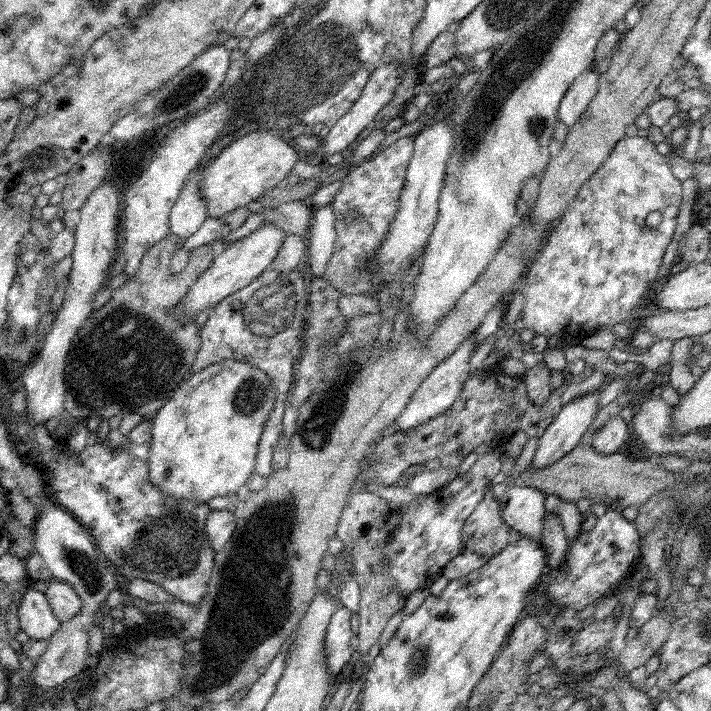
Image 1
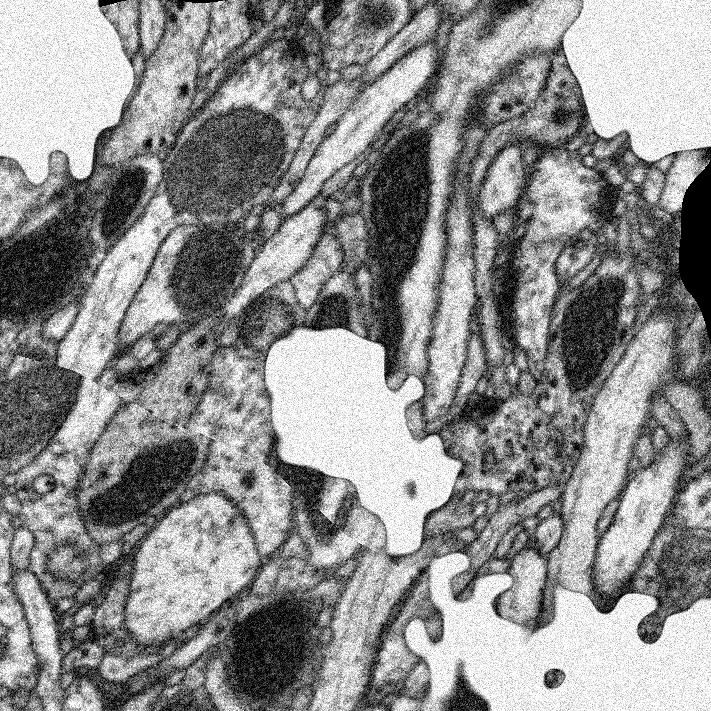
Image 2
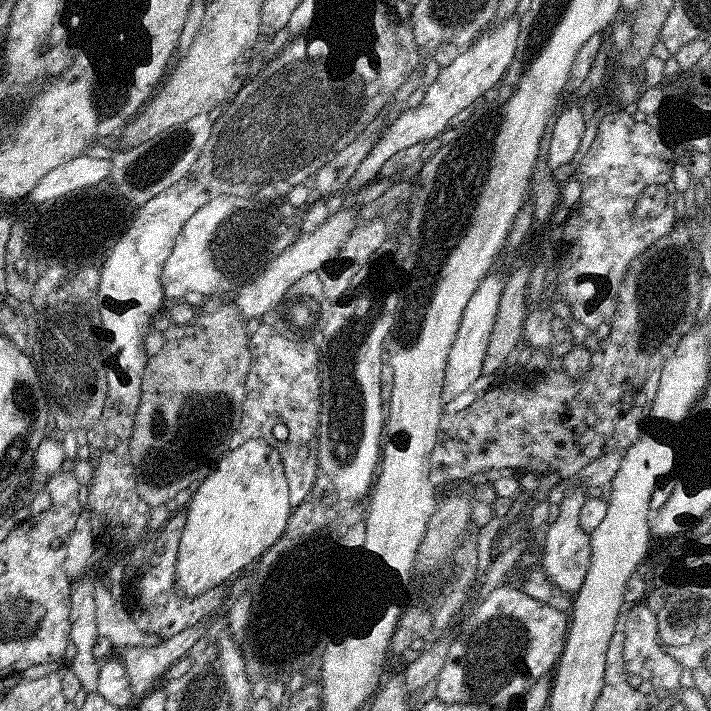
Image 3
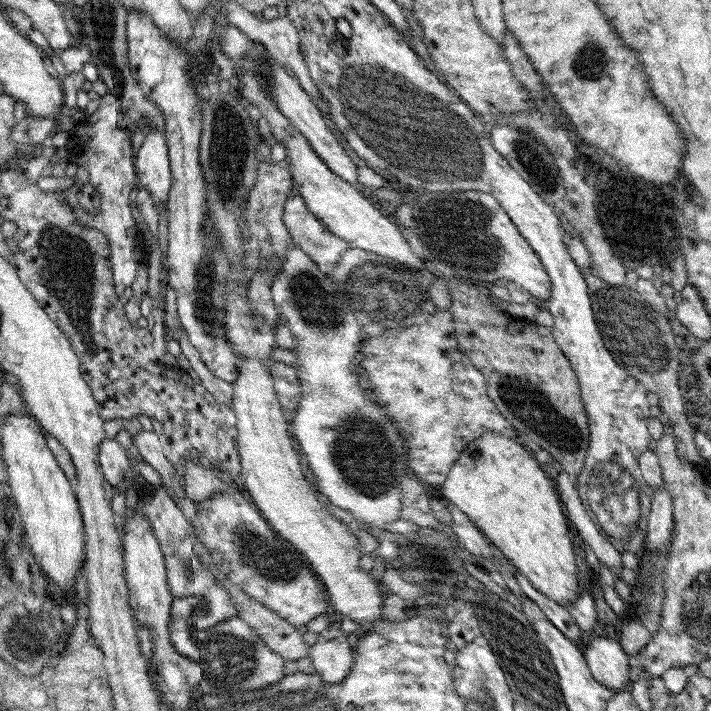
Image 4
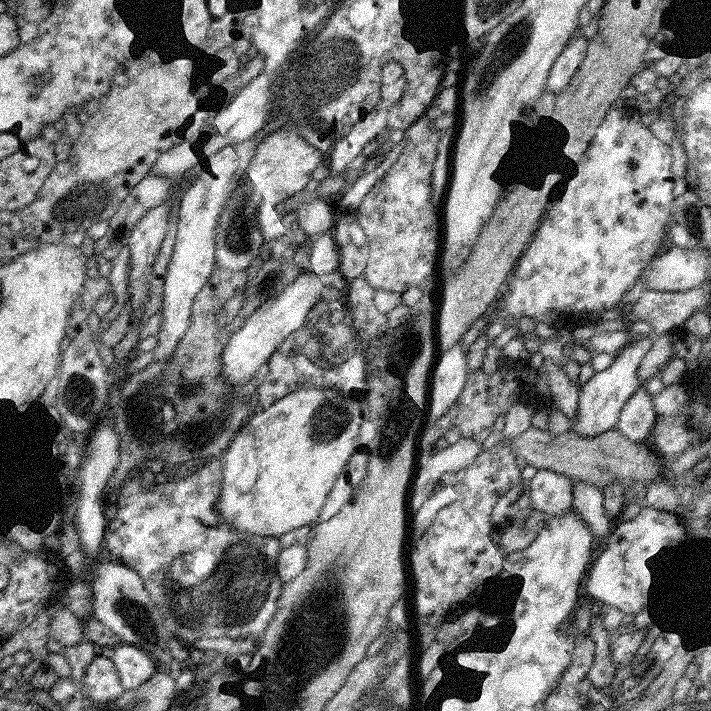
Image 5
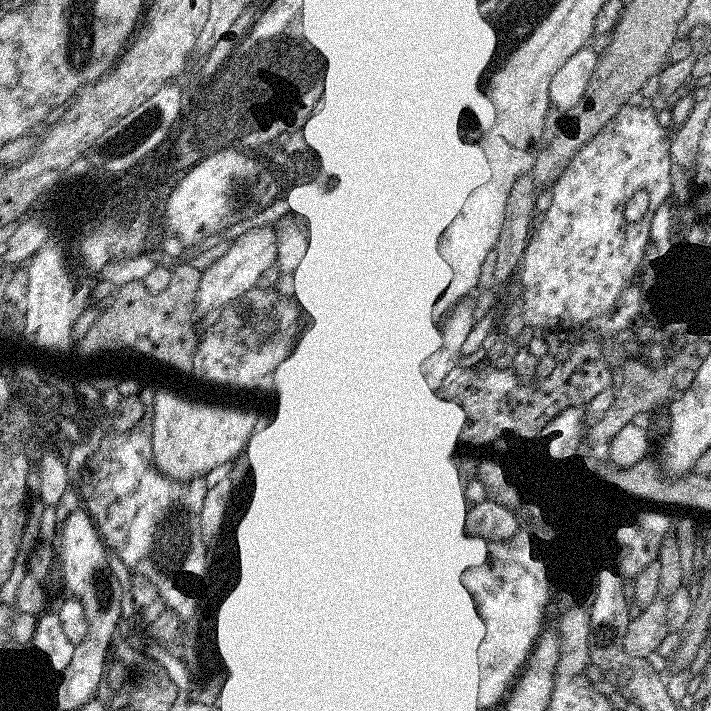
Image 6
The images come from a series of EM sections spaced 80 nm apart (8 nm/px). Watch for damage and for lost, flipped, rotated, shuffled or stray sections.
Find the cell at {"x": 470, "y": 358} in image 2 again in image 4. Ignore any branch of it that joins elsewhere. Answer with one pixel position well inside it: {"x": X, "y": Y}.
{"x": 222, "y": 392}

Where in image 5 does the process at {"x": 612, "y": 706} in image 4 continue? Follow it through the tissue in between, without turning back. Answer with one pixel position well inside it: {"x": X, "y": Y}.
{"x": 102, "y": 684}

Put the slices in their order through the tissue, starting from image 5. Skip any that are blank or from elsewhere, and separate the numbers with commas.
5, 1, 6, 3, 2, 4

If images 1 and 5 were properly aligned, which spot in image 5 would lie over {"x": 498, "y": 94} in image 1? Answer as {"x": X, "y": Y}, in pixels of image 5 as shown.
{"x": 485, "y": 84}

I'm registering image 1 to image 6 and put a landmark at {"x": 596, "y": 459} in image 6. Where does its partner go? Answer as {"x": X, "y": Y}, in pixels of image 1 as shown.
{"x": 585, "y": 453}

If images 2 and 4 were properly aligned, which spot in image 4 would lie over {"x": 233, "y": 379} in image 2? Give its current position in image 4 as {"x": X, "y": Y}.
{"x": 430, "y": 338}

